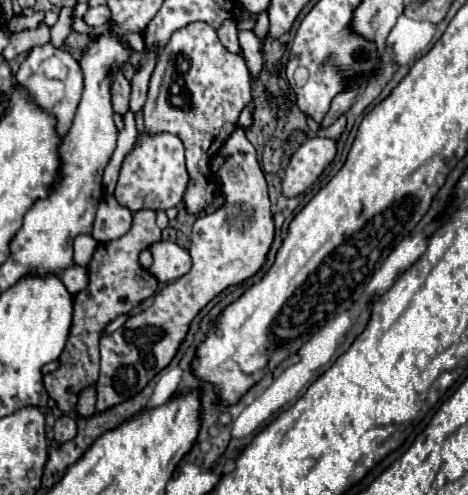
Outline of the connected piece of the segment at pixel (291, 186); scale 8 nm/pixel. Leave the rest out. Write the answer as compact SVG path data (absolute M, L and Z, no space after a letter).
M310 138L302 142L284 170L282 178L282 194L294 198L302 194L332 162L336 156L336 142L330 138Z

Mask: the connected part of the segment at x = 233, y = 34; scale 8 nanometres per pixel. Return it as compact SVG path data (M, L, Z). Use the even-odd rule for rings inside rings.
M228 18L228 22L222 22L220 28L216 30L218 32L218 38L220 42L234 54L240 52L240 46L238 46L238 28L236 28L236 22Z

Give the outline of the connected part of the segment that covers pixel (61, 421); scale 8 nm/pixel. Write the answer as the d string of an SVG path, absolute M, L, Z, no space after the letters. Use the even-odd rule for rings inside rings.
M62 416L56 420L56 426L54 426L54 440L56 442L68 442L72 440L76 434L76 422L70 418L70 416Z

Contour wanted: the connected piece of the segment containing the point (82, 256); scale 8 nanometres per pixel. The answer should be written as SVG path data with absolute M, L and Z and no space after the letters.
M78 236L74 240L74 262L78 266L86 268L92 254L94 254L94 250L96 250L96 246L98 246L98 242L92 236Z

